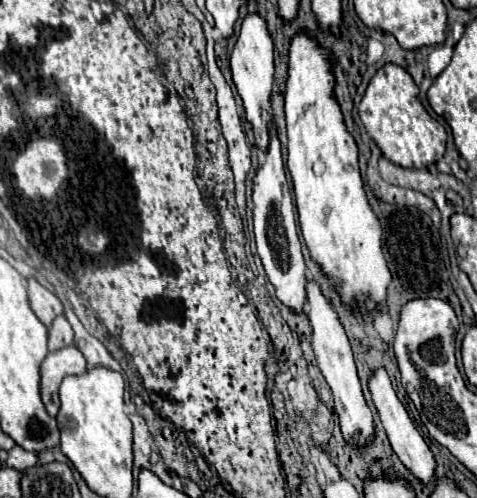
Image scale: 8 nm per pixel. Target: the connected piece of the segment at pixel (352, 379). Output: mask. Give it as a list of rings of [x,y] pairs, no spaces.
[[[307,280],[307,316],[309,316],[309,324],[311,324],[311,346],[313,346],[313,352],[317,358],[317,366],[333,392],[335,412],[339,414],[343,438],[347,442],[369,442],[371,434],[375,430],[375,424],[373,424],[371,410],[367,408],[363,392],[361,392],[349,338],[343,330],[343,324],[331,304],[331,300],[321,292],[321,286],[315,280]]]

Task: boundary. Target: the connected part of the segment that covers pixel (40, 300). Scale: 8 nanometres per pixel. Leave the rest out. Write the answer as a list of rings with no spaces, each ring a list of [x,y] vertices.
[[[35,278],[29,280],[29,302],[31,302],[31,308],[33,308],[35,316],[45,326],[51,326],[53,320],[63,314],[61,300],[53,292],[43,288]]]

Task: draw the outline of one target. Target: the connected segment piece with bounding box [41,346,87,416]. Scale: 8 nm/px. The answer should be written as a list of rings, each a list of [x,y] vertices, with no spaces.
[[[75,346],[49,352],[49,356],[41,366],[41,396],[51,416],[57,416],[61,406],[59,402],[61,380],[65,376],[81,376],[85,372],[87,372],[87,360]]]

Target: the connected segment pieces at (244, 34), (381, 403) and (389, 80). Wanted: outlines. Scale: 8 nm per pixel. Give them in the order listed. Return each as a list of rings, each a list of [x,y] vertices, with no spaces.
[[[251,12],[243,18],[241,32],[237,36],[237,42],[231,54],[231,74],[233,74],[233,82],[237,86],[239,96],[243,98],[247,120],[253,126],[255,142],[261,148],[267,148],[269,120],[271,120],[269,96],[271,96],[271,84],[273,84],[273,42],[271,42],[271,34],[267,30],[265,18],[259,16],[257,12]]]
[[[377,368],[371,376],[369,376],[369,392],[371,392],[371,398],[373,398],[373,404],[379,412],[379,418],[381,418],[381,424],[387,432],[387,438],[391,442],[391,448],[393,452],[399,456],[399,460],[415,474],[415,478],[419,478],[421,482],[429,482],[433,478],[433,470],[435,470],[435,460],[433,460],[433,454],[429,450],[429,446],[425,444],[423,436],[417,432],[417,428],[413,426],[407,410],[403,408],[401,400],[397,398],[393,386],[391,386],[391,380],[385,372],[385,368]]]
[[[385,64],[377,70],[359,104],[359,116],[383,156],[401,168],[427,168],[429,164],[437,164],[445,154],[447,134],[441,132],[441,124],[423,108],[417,84],[401,66]]]

